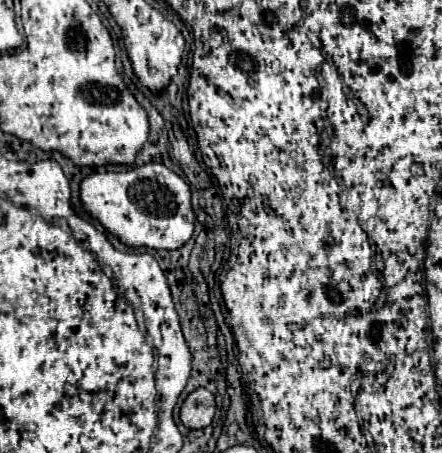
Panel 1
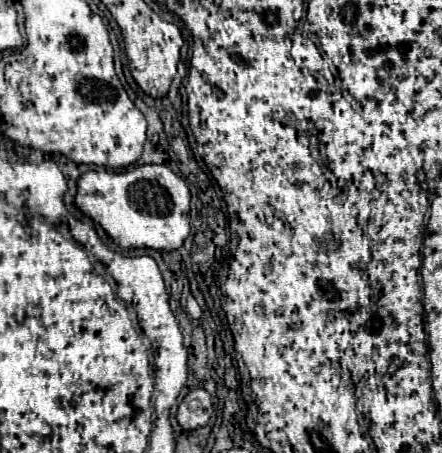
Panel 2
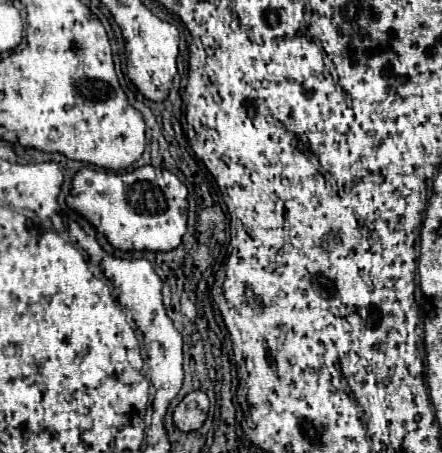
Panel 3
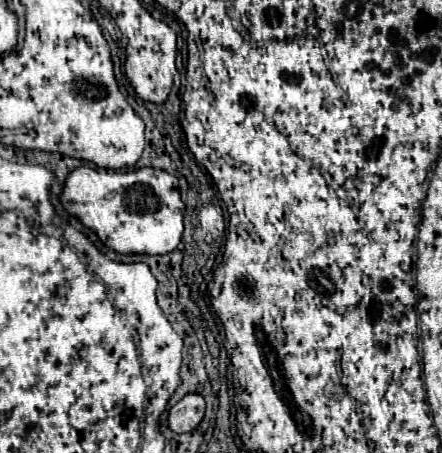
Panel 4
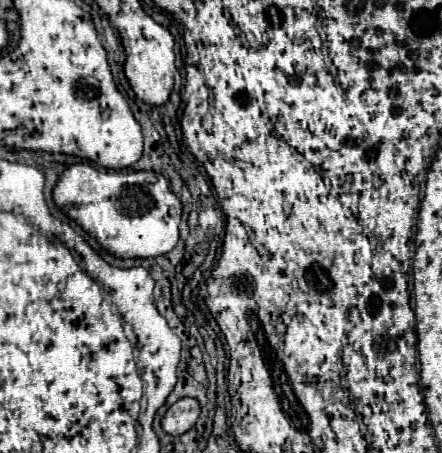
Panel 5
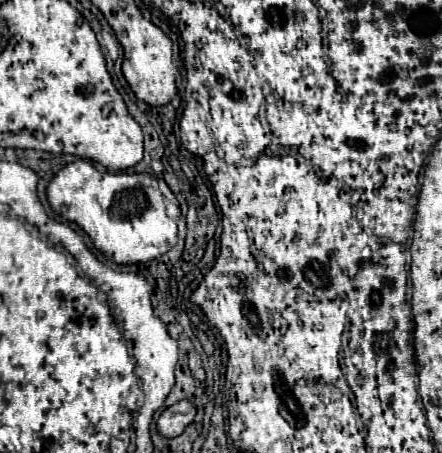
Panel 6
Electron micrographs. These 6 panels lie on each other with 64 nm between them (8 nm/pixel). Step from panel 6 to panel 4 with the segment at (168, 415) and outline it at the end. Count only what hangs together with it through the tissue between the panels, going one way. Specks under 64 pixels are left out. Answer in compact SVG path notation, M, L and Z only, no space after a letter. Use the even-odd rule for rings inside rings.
M186 394L170 410L170 416L168 416L170 428L178 434L196 430L198 424L202 422L202 418L204 418L204 408L206 408L206 402L200 394Z

